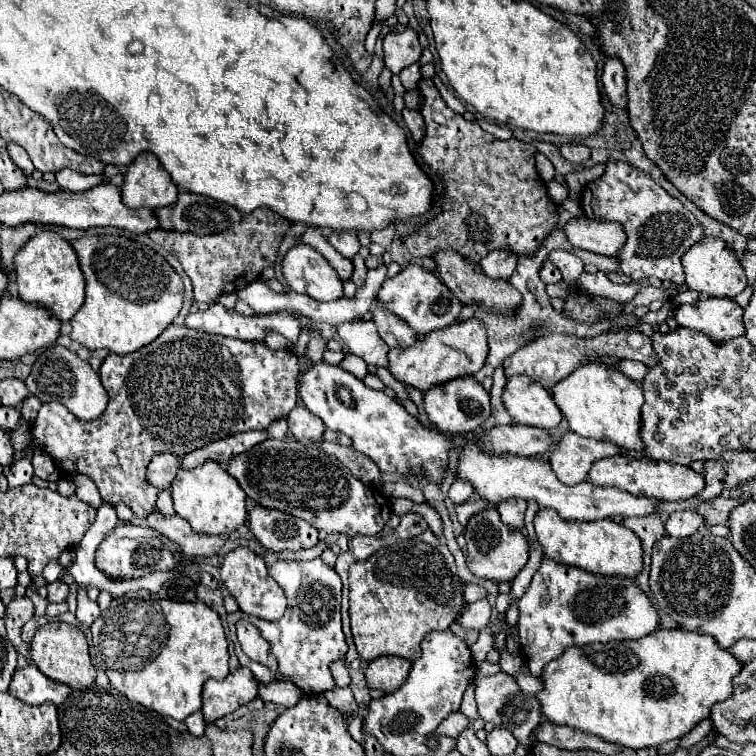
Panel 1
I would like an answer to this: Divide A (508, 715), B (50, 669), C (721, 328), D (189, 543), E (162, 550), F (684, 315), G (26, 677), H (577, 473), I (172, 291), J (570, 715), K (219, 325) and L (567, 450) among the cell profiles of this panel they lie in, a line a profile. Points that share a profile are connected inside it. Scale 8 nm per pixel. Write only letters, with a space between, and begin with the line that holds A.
A
B
C F
D
E
G
H L
I
J
K

